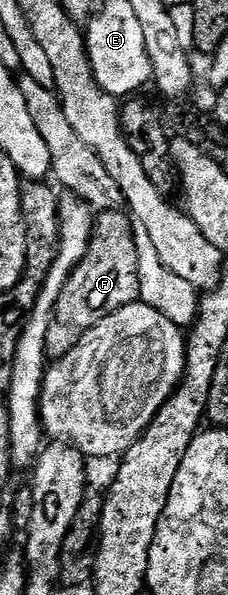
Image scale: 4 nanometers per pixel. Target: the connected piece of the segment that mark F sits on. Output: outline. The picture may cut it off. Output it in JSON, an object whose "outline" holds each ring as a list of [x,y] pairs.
{"outline":[[[122,210],[99,211],[94,230],[90,233],[86,257],[71,272],[54,307],[46,335],[47,357],[51,361],[63,360],[88,329],[95,328],[100,321],[108,318],[108,314],[135,303],[140,296],[140,286],[138,247],[134,241],[131,217]]]}

